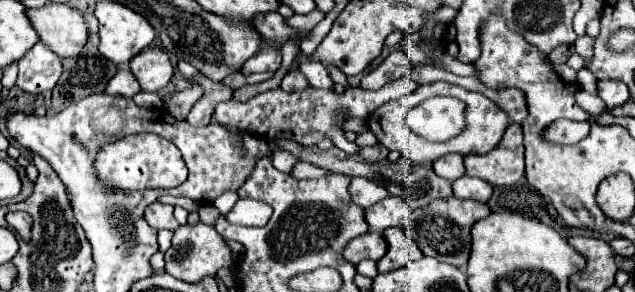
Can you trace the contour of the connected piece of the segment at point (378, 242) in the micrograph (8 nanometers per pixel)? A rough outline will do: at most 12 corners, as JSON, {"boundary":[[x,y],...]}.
{"boundary":[[367,231],[351,239],[343,259],[357,265],[387,253],[383,235]]}

